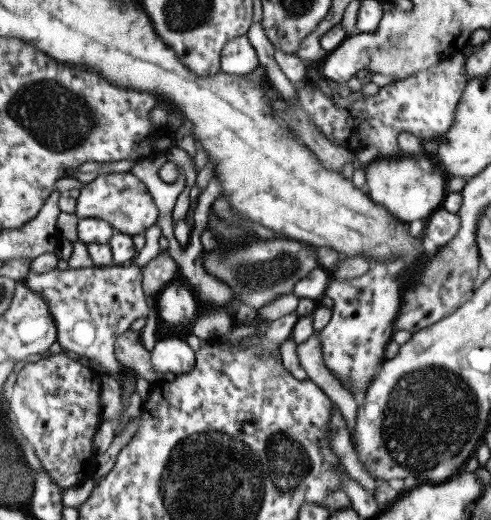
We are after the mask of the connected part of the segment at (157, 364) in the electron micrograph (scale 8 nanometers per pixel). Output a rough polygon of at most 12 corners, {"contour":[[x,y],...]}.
{"contour":[[180,336],[154,344],[150,363],[162,381],[165,372],[193,369],[195,354]]}

